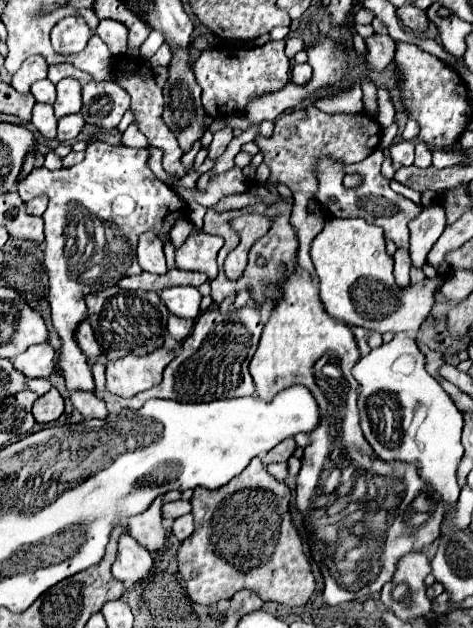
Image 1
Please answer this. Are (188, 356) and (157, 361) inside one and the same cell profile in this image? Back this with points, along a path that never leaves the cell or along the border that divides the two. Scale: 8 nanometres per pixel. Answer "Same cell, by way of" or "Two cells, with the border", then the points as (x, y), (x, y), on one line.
Two cells, with the border (129, 398), (139, 397), (147, 389), (152, 389), (159, 385), (162, 381), (165, 367), (174, 359), (174, 355)

